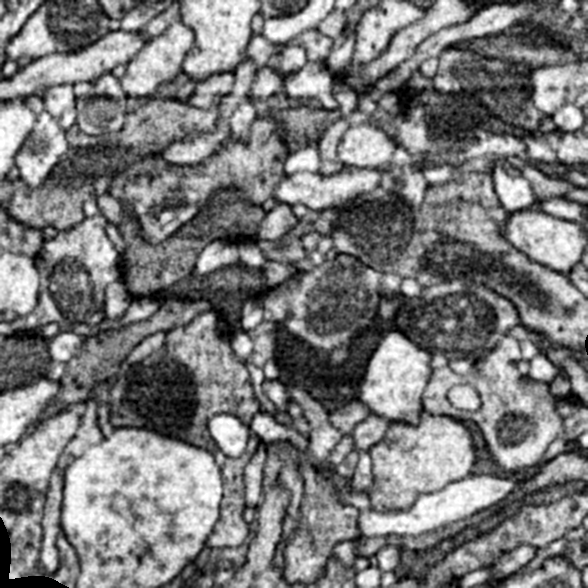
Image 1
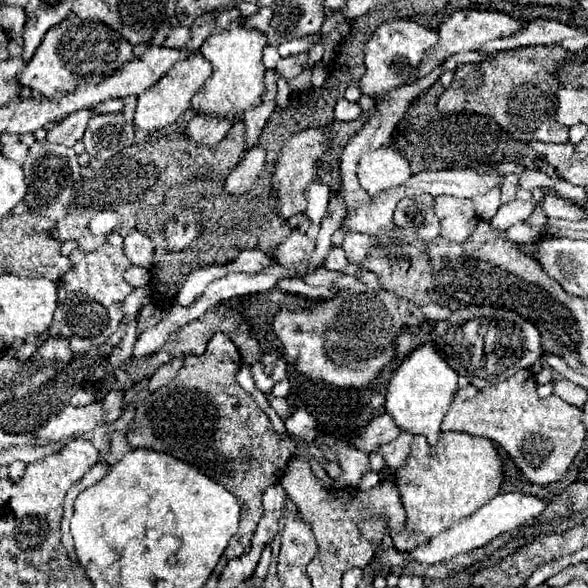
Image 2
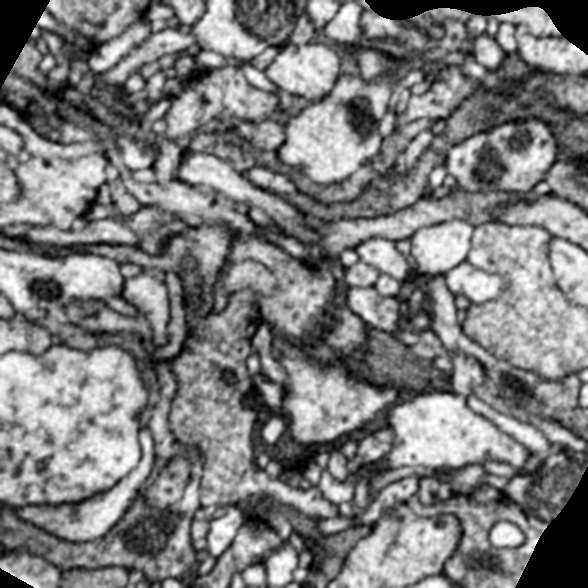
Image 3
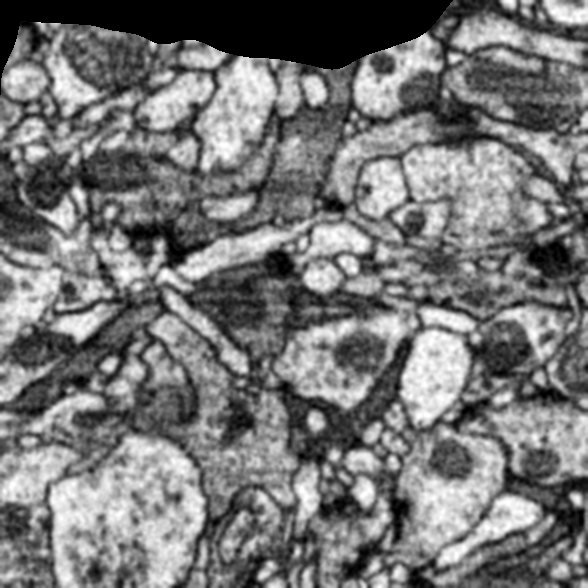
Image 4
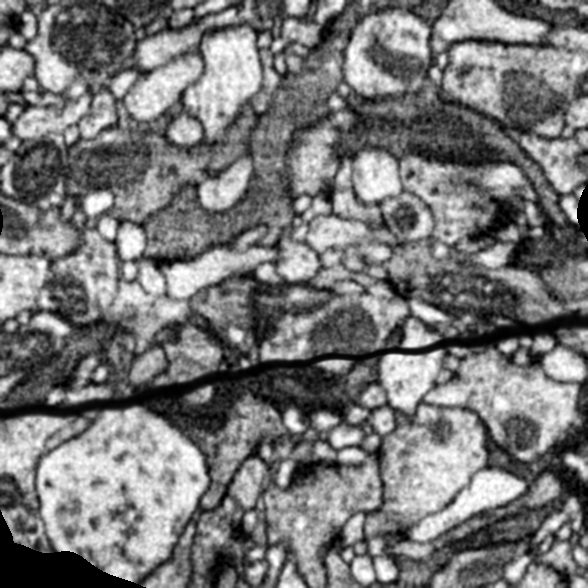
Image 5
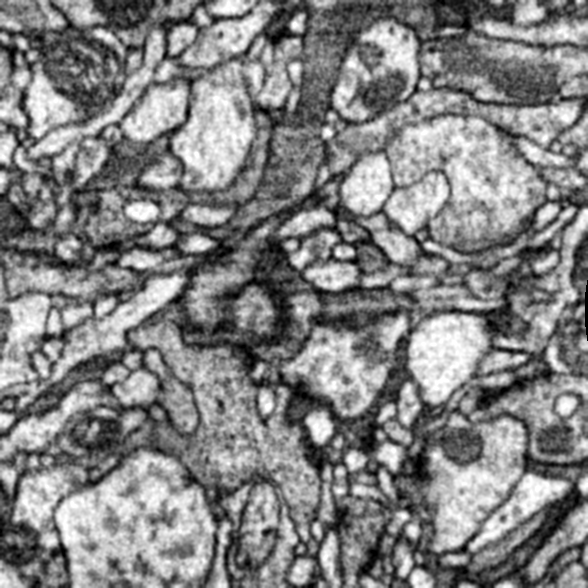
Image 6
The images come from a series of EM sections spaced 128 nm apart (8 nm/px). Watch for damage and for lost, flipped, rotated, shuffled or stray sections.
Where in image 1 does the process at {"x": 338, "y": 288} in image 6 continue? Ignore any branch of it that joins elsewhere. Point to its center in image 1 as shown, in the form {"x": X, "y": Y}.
{"x": 279, "y": 221}

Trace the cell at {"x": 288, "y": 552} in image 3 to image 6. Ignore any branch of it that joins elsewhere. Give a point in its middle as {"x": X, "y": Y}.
{"x": 404, "y": 558}

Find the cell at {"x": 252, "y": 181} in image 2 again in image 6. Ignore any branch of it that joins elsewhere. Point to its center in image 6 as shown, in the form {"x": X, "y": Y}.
{"x": 208, "y": 216}

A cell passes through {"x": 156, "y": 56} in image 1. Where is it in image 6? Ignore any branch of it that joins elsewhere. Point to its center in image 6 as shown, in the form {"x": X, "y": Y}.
{"x": 165, "y": 108}

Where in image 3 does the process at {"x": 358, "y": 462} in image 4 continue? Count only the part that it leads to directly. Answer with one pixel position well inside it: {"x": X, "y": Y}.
{"x": 334, "y": 492}

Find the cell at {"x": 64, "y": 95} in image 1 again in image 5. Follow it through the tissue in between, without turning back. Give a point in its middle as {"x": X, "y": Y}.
{"x": 37, "y": 122}

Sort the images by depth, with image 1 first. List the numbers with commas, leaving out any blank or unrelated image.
1, 2, 5, 4, 6, 3

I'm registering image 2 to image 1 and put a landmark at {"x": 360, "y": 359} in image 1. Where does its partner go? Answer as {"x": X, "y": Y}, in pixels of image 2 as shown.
{"x": 373, "y": 382}

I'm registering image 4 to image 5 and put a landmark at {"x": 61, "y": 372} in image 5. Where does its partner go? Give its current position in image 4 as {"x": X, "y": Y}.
{"x": 68, "y": 373}

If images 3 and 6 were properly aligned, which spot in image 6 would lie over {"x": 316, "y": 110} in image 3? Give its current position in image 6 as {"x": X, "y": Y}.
{"x": 190, "y": 139}

